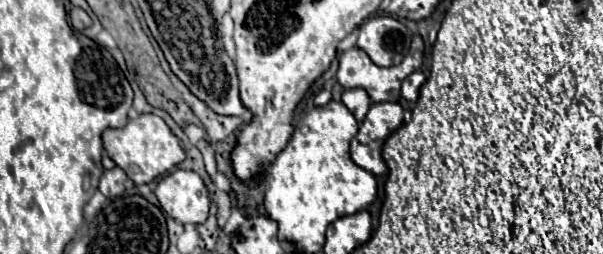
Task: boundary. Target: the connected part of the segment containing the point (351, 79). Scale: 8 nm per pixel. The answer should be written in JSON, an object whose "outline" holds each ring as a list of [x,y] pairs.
{"outline":[[[348,50],[340,56],[338,82],[344,90],[364,88],[372,102],[398,102],[400,84],[406,78],[402,66],[380,68],[362,50]]]}

